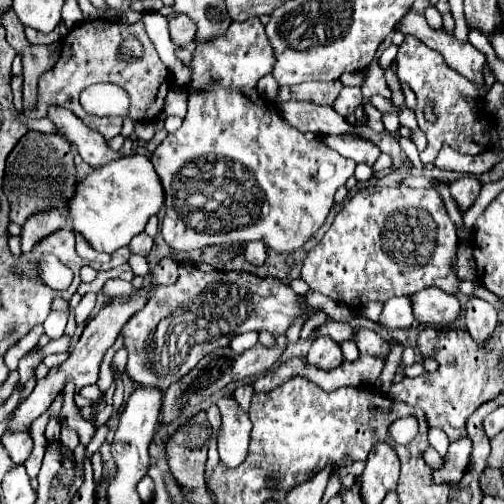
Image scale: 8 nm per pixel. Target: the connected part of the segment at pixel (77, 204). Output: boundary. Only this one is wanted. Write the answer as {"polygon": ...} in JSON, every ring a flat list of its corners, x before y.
{"polygon":[[135,153,111,161,87,175,77,185,69,203,69,217,73,221,73,229,79,231,97,251,113,253,115,249,129,245,129,241,143,231,147,219,159,213,163,203,165,191,151,159,143,153]]}

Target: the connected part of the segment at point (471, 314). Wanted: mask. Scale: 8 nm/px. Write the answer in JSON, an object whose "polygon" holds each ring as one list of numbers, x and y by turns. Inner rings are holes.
{"polygon":[[473,297,465,305,465,319,467,319,467,331,477,343,485,343,491,339,495,327,497,327,497,311,491,303]]}

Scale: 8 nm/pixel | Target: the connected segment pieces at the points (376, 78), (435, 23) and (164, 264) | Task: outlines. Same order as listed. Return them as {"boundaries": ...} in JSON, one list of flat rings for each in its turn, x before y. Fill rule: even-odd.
{"boundaries":[[[371,63,369,69,365,71,365,83,363,83,363,95,365,95,365,103,373,97,373,95,381,95,387,101,391,101,391,89,385,83,383,77,383,69,377,63]],[[427,7,425,19,427,19,429,27,433,27,433,29,443,29,443,17,441,17,441,13,439,13,435,7]],[[167,257,153,269,153,283,171,285,175,281,177,281,177,261]]]}

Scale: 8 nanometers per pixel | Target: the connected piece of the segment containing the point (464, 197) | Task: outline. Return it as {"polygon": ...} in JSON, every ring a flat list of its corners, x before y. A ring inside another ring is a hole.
{"polygon":[[467,175,467,177,461,177,461,179,453,181,449,187,451,187,451,195,455,197,455,201,459,203,461,213,463,213,479,197,479,191,481,191,483,183,477,177]]}

